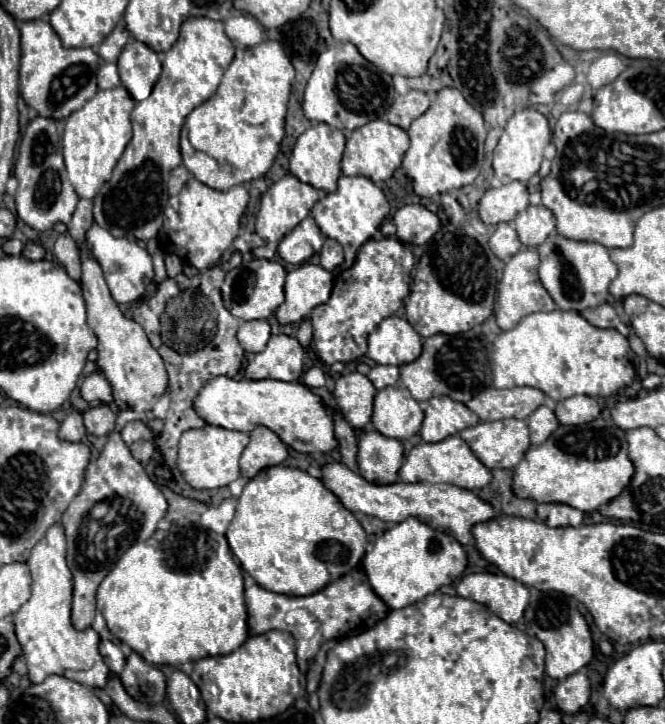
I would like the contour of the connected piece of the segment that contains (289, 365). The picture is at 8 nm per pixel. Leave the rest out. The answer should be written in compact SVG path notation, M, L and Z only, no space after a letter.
M286 334L270 336L266 350L248 360L244 374L250 380L296 382L304 374L304 350L296 338Z

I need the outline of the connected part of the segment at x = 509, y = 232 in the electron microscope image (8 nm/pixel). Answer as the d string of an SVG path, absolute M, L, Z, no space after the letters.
M508 222L498 224L492 234L490 234L490 250L500 258L500 260L508 260L510 256L514 256L514 252L518 252L522 248L518 234L514 232L514 228Z

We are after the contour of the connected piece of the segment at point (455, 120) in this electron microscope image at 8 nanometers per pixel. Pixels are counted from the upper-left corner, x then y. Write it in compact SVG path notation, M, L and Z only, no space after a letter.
M442 88L432 106L410 128L410 148L402 160L404 174L412 180L414 194L432 198L472 184L484 164L484 120L456 88Z

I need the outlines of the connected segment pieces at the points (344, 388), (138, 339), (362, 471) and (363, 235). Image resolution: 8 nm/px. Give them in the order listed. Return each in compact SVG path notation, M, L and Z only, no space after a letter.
M350 372L336 380L334 398L344 418L356 430L362 430L368 426L372 418L374 396L376 396L374 384L368 380L368 376L360 372Z
M80 198L78 206L74 210L74 216L68 222L68 232L74 238L78 252L80 252L80 260L82 260L82 280L80 280L80 284L82 284L84 300L86 300L86 306L88 306L88 326L98 336L98 362L96 364L88 362L88 370L94 372L96 366L100 366L104 378L112 386L118 408L132 408L134 402L148 402L152 396L164 394L166 386L168 386L168 376L166 376L166 368L164 368L160 354L148 342L142 326L136 324L134 320L126 318L124 312L118 308L116 300L112 298L112 294L106 286L102 268L100 268L98 260L90 254L90 248L86 244L86 232L92 224L94 224L92 200Z
M368 430L358 444L358 474L372 484L398 482L398 470L404 464L400 440L390 440L378 430Z
M340 176L338 190L318 200L318 204L312 208L312 218L320 226L322 234L332 240L338 240L344 250L344 262L333 271L334 275L340 274L353 265L360 246L366 240L374 238L374 234L378 232L390 210L391 206L384 192L366 176L352 176L352 178Z

